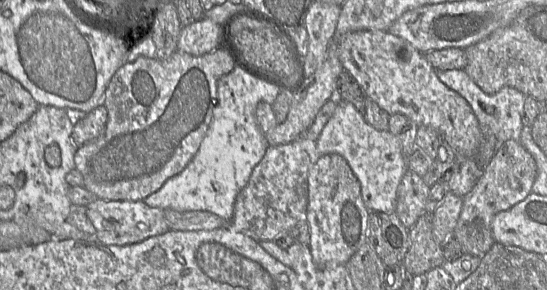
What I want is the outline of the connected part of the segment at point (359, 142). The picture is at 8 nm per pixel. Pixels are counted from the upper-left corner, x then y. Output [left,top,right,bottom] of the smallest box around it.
[316,100,407,213]

